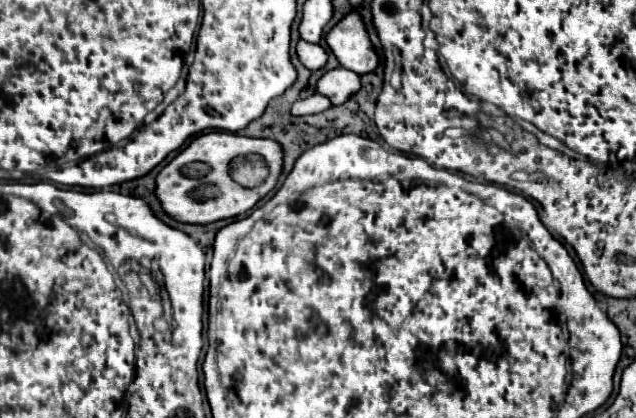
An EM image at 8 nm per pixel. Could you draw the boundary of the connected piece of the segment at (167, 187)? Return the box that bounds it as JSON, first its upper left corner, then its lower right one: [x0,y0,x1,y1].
[155,131,283,225]

